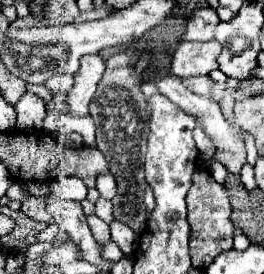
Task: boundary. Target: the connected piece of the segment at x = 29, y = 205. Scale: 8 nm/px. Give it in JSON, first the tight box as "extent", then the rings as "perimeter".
{"extent":[20,194,52,224],"perimeter":[[[28,194],[24,200],[22,200],[22,208],[20,208],[28,218],[40,218],[40,222],[44,224],[50,224],[52,216],[50,212],[46,210],[46,200],[44,198],[36,198],[32,194]]]}

